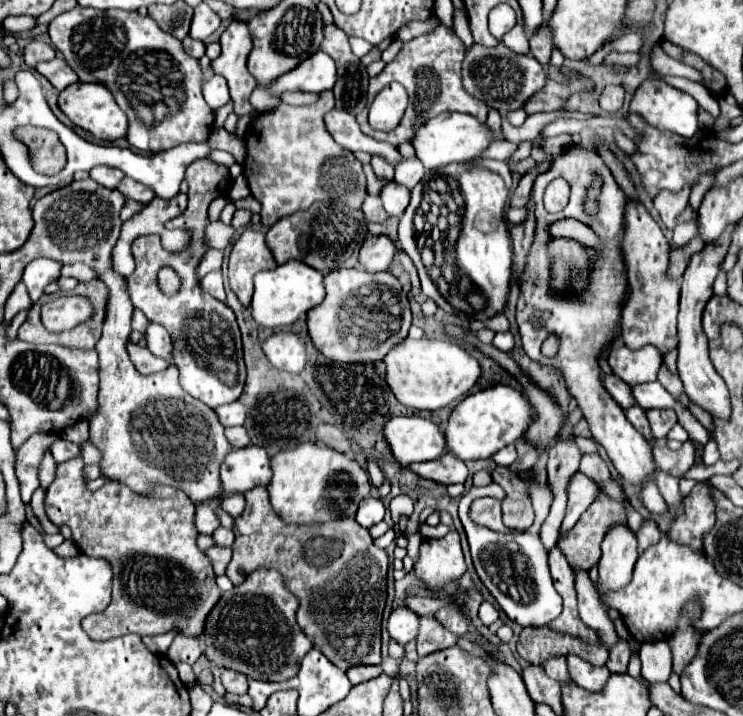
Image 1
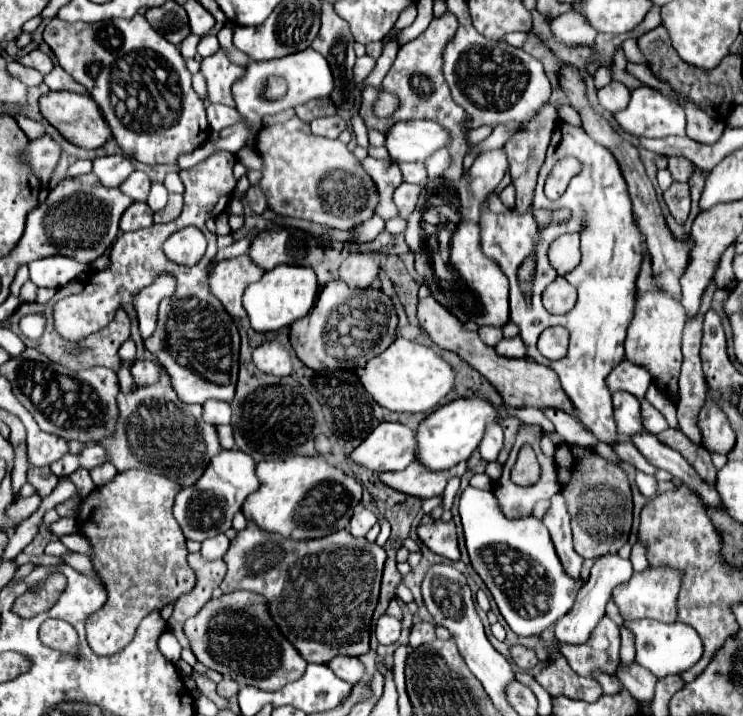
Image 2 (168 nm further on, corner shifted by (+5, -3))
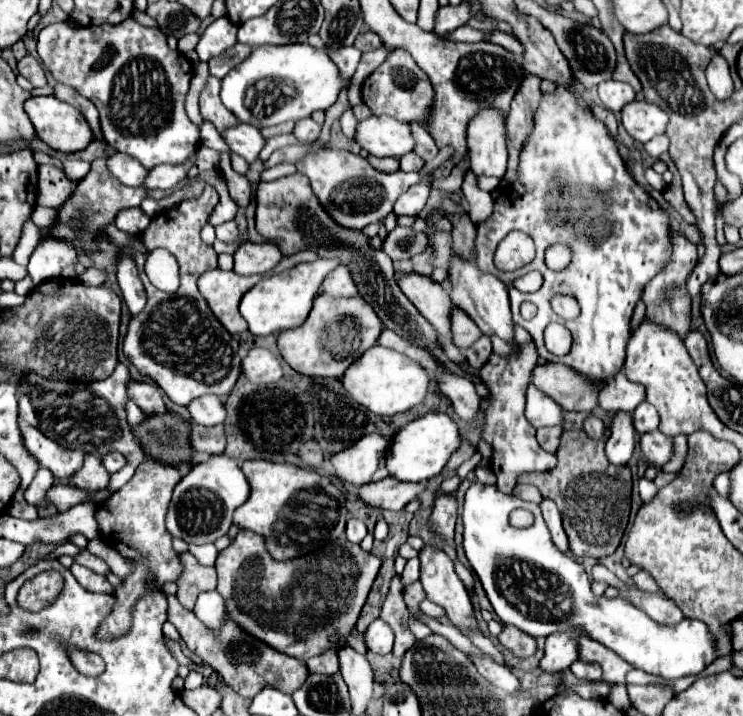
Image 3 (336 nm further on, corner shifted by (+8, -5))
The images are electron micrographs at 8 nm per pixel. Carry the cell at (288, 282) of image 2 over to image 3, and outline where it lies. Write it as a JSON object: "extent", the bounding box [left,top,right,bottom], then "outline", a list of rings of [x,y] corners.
{"extent":[240,259,338,335],"outline":[[[318,259],[310,263],[300,263],[288,271],[262,277],[240,301],[240,313],[248,321],[252,335],[278,335],[284,329],[298,327],[304,323],[312,309],[312,299],[318,295],[318,287],[332,269],[338,266],[336,259]]]}

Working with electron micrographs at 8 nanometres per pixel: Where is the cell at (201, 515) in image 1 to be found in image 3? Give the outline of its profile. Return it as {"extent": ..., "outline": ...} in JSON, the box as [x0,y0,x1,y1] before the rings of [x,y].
{"extent":[166,455,250,545],"outline":[[[212,455],[208,461],[194,465],[190,473],[184,475],[174,487],[166,517],[168,533],[194,545],[214,543],[218,537],[228,533],[232,525],[232,513],[236,507],[246,503],[248,497],[250,485],[240,469],[240,463],[228,455]]]}

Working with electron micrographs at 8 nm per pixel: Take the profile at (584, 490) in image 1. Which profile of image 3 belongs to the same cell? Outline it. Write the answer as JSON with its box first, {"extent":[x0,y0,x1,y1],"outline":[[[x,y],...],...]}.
{"extent":[540,499,570,553],"outline":[[[544,499],[540,503],[540,509],[542,509],[542,515],[544,515],[544,521],[550,529],[550,535],[552,535],[552,541],[554,545],[562,551],[562,553],[568,553],[570,547],[568,547],[568,537],[564,533],[564,527],[562,527],[562,517],[560,517],[560,511],[556,507],[556,503],[552,503],[550,499]]]}

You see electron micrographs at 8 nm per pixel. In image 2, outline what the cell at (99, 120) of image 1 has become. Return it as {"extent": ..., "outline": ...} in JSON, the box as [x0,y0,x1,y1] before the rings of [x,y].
{"extent":[39,91,111,149],"outline":[[[49,91],[39,99],[39,109],[41,109],[41,115],[61,133],[61,137],[77,147],[97,149],[97,147],[103,147],[105,141],[111,137],[111,129],[107,127],[99,107],[91,97],[71,93],[71,91]]]}

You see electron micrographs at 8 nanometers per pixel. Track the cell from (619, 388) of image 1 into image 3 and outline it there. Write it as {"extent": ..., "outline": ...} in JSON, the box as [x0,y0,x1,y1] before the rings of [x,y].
{"extent":[606,411,636,465],"outline":[[[618,411],[610,423],[610,437],[606,441],[606,455],[616,465],[626,465],[636,447],[636,429],[632,413]]]}

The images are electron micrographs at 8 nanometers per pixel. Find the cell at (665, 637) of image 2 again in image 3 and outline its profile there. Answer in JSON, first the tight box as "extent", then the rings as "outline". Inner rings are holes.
{"extent":[462,483,716,679],"outline":[[[472,483],[464,497],[462,521],[466,557],[504,625],[512,625],[534,639],[548,637],[568,627],[582,627],[590,639],[616,651],[636,669],[666,679],[696,675],[716,659],[712,635],[708,635],[704,623],[682,619],[676,625],[660,625],[620,597],[596,599],[590,591],[590,579],[584,567],[570,555],[560,553],[552,543],[536,503],[504,495],[496,485]],[[516,507],[534,513],[536,521],[532,527],[516,529],[510,525],[510,509]]]}

